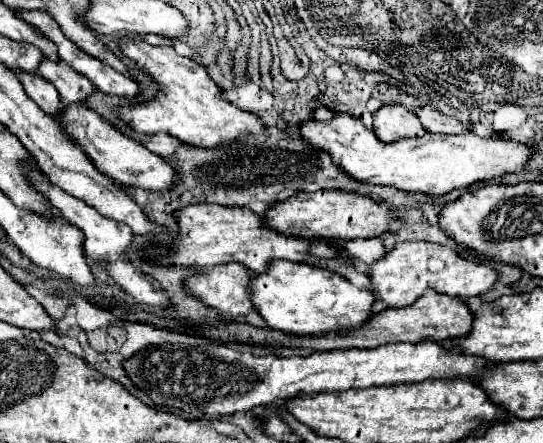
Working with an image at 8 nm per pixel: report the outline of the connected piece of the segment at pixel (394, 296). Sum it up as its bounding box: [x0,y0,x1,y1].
[369,243,497,307]

